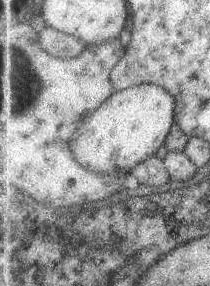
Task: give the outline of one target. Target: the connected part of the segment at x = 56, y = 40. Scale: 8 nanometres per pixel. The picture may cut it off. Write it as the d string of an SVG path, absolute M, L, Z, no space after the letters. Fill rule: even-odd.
M41 25L40 36L43 46L53 56L62 59L74 59L81 56L89 46L84 40L75 35L60 31L59 29ZM43 28L47 28L43 32Z

